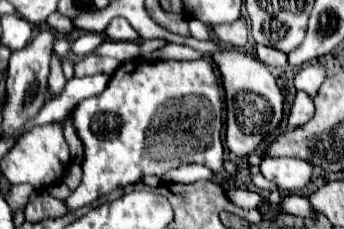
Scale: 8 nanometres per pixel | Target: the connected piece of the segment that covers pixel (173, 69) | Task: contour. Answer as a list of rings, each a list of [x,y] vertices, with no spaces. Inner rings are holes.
[[[208,57],[198,61],[128,61],[122,63],[122,75],[114,73],[106,91],[92,99],[80,101],[72,111],[72,121],[78,137],[84,143],[84,179],[76,191],[66,199],[70,211],[92,203],[94,199],[108,195],[110,191],[138,183],[144,175],[164,175],[166,171],[184,163],[206,165],[214,175],[234,184],[232,175],[224,169],[224,147],[222,147],[222,83],[216,63]],[[162,127],[162,143],[154,129]]]

